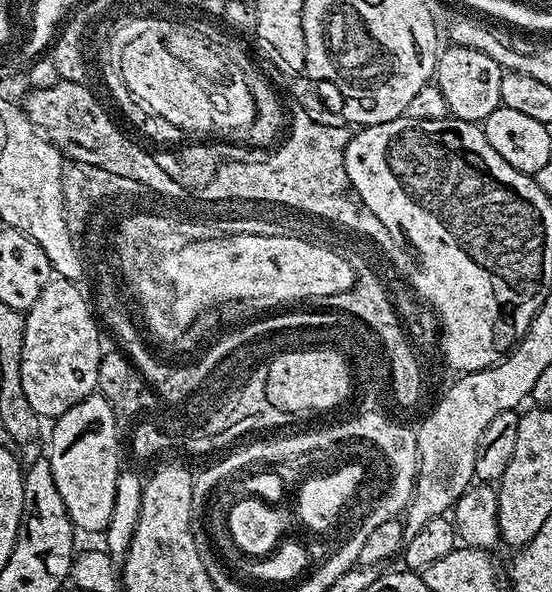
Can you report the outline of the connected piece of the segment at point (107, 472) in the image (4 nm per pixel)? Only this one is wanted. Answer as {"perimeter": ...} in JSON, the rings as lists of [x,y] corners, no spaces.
{"perimeter":[[[97,391],[90,397],[81,399],[65,415],[54,418],[51,429],[51,454],[45,460],[51,465],[53,483],[57,483],[57,492],[61,495],[61,503],[65,503],[65,511],[69,511],[69,519],[76,530],[87,533],[102,534],[113,515],[113,498],[117,496],[117,475],[121,468],[119,462],[120,426],[114,417],[114,404],[102,397]]]}

